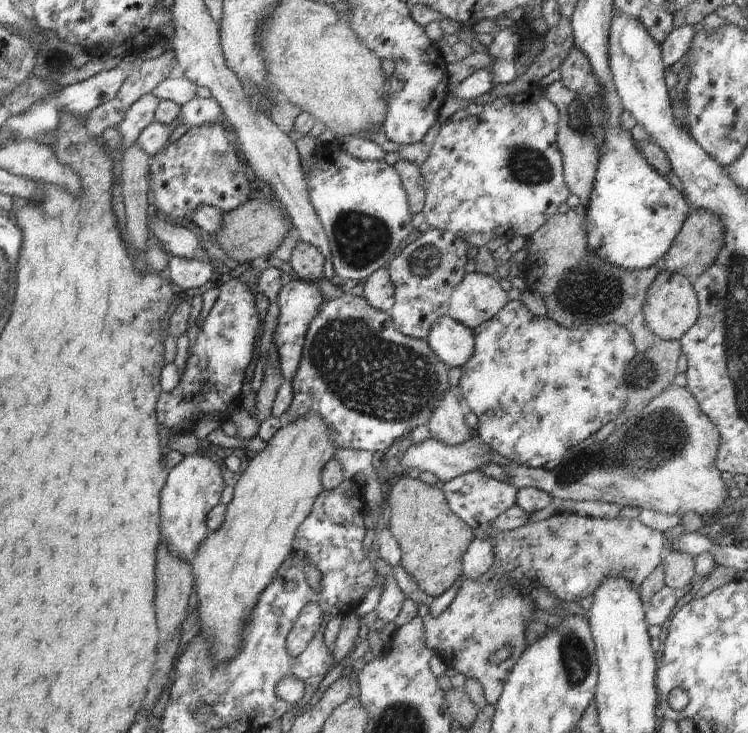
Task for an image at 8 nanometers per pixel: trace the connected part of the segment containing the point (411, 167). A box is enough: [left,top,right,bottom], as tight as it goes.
[393,159,425,215]

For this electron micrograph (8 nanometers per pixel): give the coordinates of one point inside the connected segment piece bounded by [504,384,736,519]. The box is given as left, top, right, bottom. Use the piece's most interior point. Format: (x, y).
(663, 459)

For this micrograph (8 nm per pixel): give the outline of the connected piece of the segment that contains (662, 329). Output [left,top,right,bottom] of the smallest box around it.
[643,271,699,341]

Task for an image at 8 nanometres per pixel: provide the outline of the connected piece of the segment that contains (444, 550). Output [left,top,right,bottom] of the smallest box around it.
[386,477,475,598]

